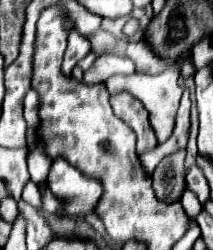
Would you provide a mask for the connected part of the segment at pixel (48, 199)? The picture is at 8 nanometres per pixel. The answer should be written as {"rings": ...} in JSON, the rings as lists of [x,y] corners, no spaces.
{"rings":[[[41,186],[41,196],[43,196],[43,210],[49,214],[57,214],[61,210],[61,200],[53,196],[53,192],[47,186]]]}

